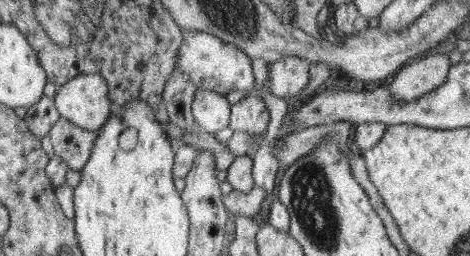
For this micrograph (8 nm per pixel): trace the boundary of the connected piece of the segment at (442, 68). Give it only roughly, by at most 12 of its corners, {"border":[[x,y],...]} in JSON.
{"border":[[446,55],[420,56],[398,69],[386,87],[410,102],[443,84]]}

